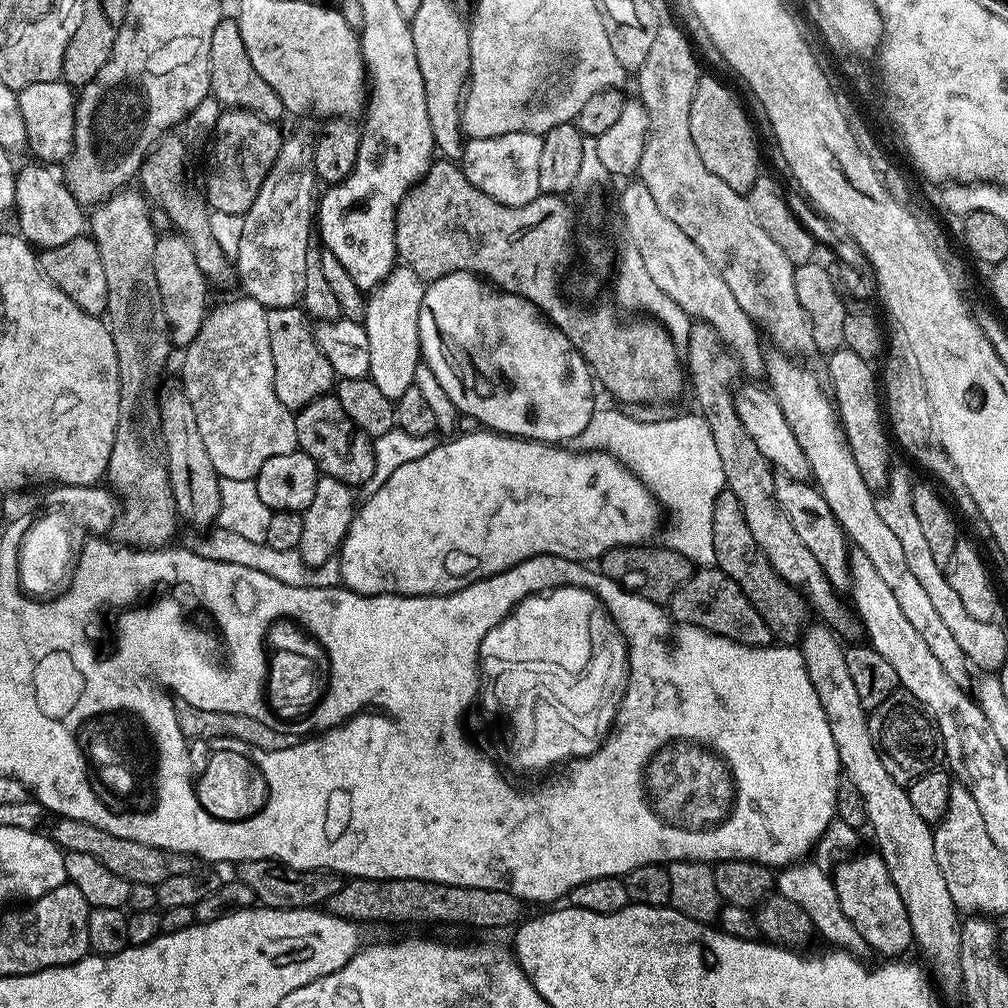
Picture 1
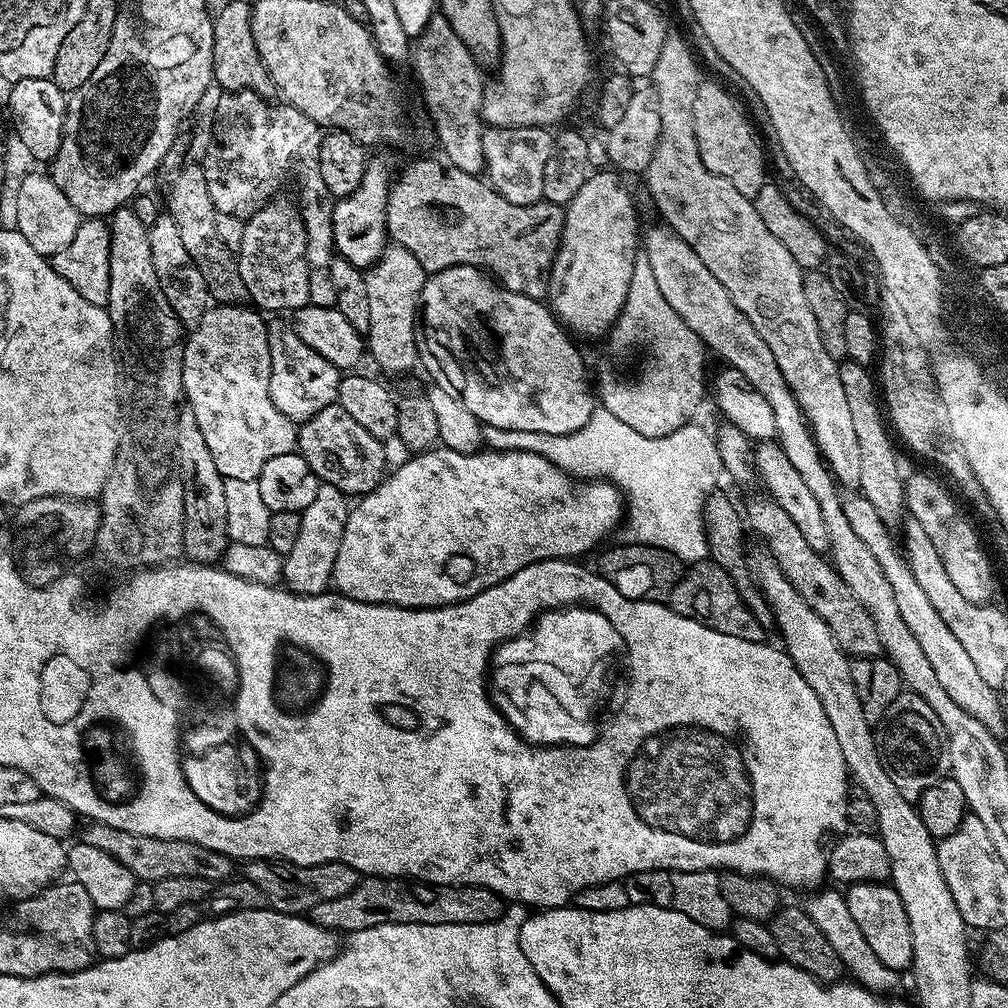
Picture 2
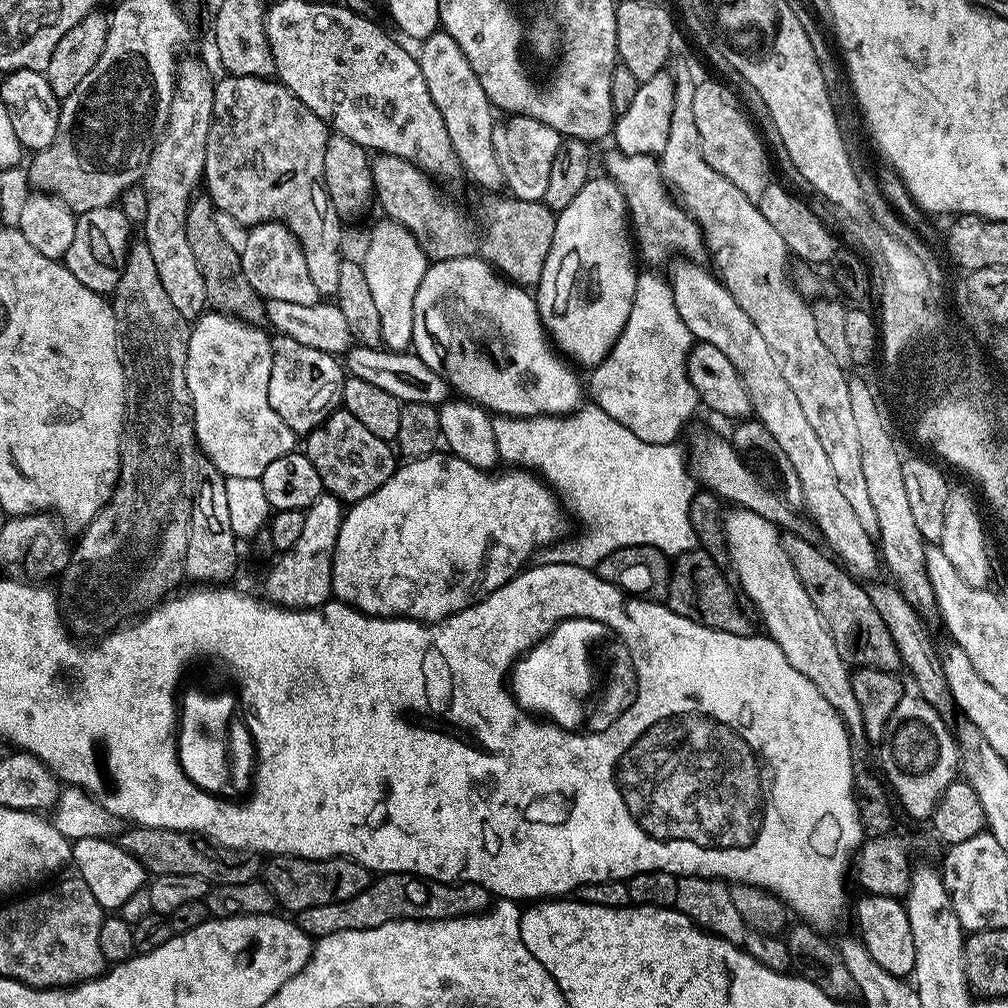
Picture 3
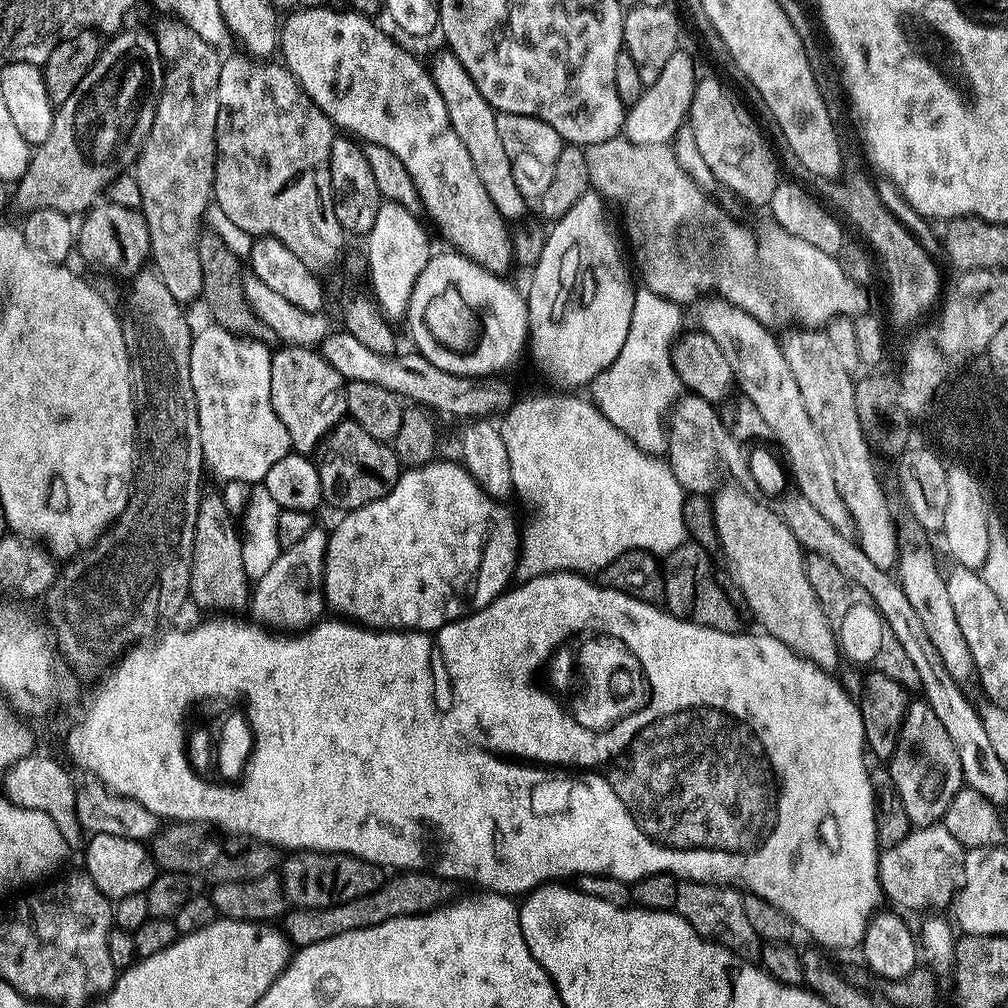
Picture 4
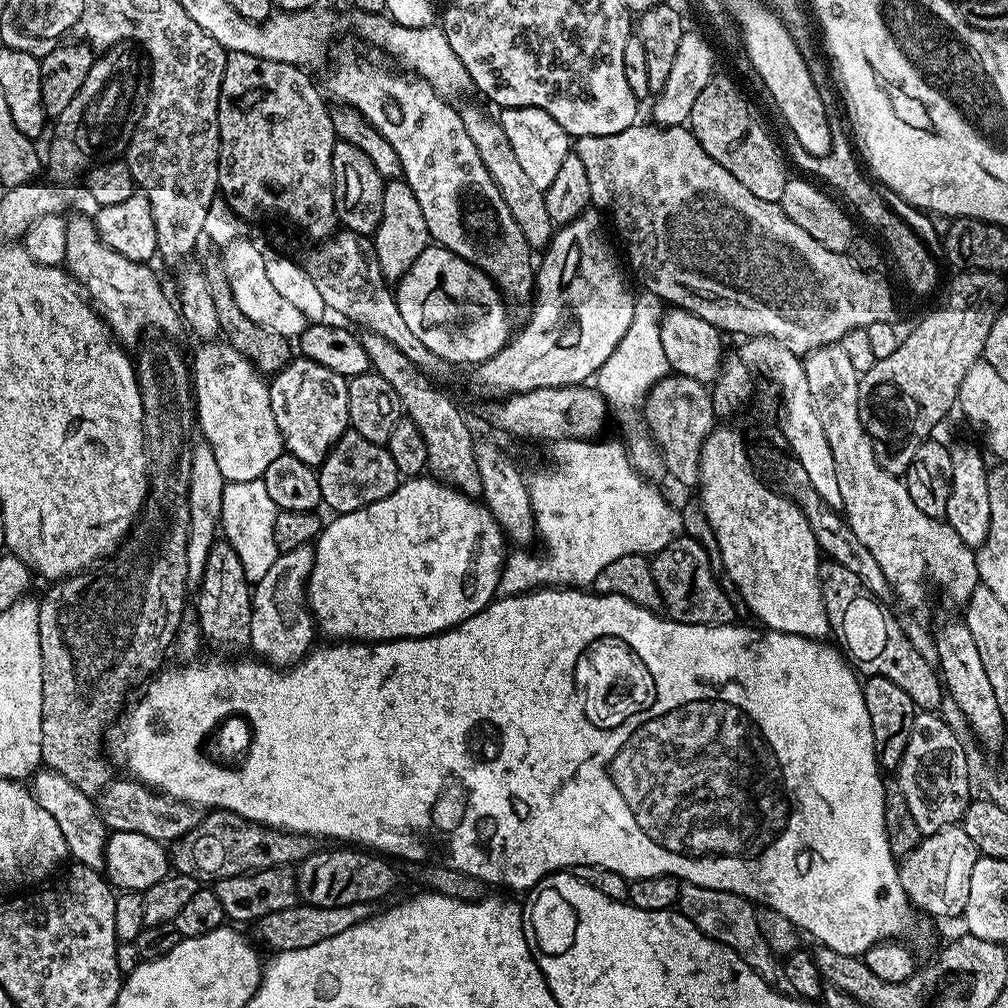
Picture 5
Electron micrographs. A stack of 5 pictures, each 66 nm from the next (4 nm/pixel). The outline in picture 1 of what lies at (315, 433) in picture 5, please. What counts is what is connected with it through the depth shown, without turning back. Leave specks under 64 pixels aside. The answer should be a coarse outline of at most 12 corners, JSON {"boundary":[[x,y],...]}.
{"boundary":[[303,307],[267,309],[274,392],[299,410],[337,374]]}

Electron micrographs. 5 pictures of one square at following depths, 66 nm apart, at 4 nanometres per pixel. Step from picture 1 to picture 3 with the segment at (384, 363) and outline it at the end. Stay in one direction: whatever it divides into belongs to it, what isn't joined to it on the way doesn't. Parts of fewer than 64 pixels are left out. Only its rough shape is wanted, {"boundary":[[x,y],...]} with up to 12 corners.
{"boundary":[[387,218],[362,257],[381,345],[412,348],[428,255]]}

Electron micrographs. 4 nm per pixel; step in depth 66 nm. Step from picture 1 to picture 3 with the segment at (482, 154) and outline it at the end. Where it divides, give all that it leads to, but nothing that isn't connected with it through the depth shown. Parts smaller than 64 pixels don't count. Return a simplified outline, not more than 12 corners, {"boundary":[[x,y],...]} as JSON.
{"boundary":[[538,118],[496,120],[507,191],[543,201],[558,130]]}

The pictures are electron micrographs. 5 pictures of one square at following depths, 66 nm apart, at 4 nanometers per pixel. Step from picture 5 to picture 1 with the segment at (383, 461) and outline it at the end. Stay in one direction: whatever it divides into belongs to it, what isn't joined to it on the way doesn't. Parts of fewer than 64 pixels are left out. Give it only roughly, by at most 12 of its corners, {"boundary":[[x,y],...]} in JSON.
{"boundary":[[334,394],[295,413],[299,451],[353,486],[374,474],[372,440]]}

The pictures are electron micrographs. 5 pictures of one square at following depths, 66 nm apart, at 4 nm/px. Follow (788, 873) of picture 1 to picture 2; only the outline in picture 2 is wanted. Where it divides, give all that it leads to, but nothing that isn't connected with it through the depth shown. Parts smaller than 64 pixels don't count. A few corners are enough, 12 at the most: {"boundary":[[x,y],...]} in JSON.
{"boundary":[[815,892],[804,913],[826,934],[857,983],[877,994],[901,986],[851,917],[840,892]]}

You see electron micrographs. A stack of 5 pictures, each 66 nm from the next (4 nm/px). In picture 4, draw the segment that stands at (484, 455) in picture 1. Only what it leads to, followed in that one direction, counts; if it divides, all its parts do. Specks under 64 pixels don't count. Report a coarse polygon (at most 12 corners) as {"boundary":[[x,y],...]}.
{"boundary":[[443,458],[331,529],[324,602],[434,633],[513,583],[521,529]]}

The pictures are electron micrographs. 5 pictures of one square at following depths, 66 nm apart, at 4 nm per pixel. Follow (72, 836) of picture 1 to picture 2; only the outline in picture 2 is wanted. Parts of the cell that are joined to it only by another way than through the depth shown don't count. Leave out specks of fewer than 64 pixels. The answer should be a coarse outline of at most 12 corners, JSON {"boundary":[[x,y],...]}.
{"boundary":[[95,822],[83,843],[137,881],[223,882],[234,861],[194,842],[146,838]]}

